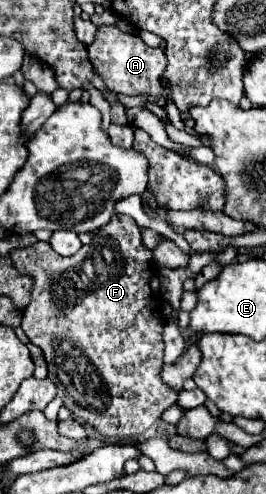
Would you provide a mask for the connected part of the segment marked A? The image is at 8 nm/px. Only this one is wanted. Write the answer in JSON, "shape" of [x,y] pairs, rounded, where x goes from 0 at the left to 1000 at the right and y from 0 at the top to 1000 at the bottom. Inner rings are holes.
{"shape":[[[380,53],[365,61],[350,89],[327,93],[327,105],[335,105],[342,130],[357,130],[372,154],[387,158],[395,174],[417,186],[455,186],[455,190],[485,190],[485,194],[538,190],[560,198],[560,206],[583,206],[590,194],[613,194],[628,206],[643,202],[613,186],[605,166],[598,166],[598,158],[628,134],[620,105],[605,97],[560,97],[530,77],[470,69],[440,53]]]}

